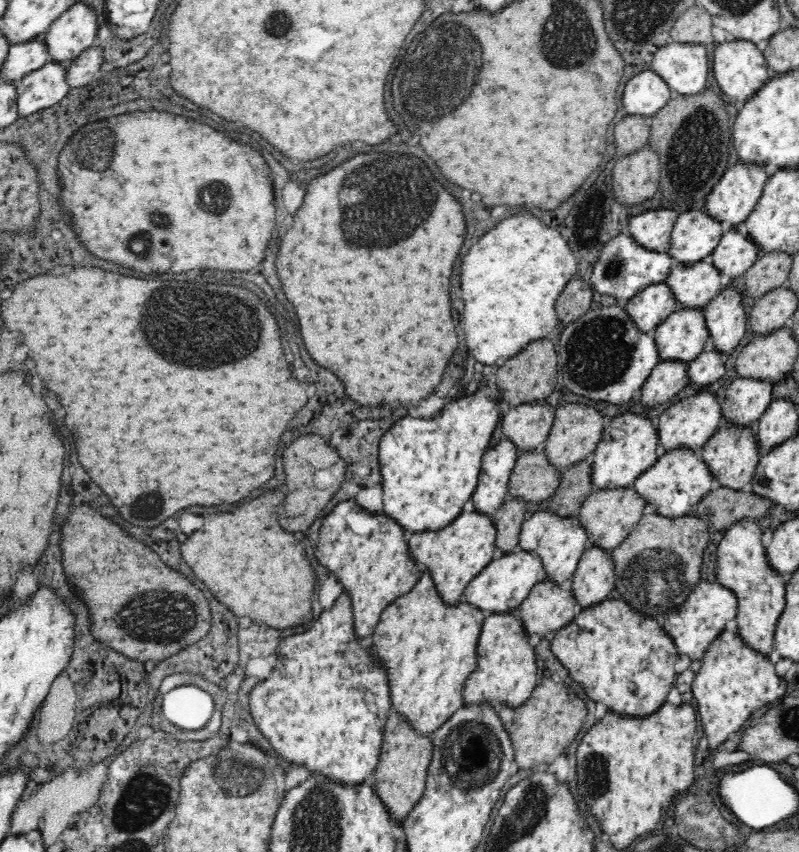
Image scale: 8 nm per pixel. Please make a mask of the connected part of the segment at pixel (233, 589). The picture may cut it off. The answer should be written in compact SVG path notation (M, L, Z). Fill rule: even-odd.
M272 490L262 498L260 508L254 508L250 502L244 504L240 508L240 528L236 514L206 516L204 526L182 544L184 562L224 606L236 616L248 616L275 630L294 628L312 620L310 602L316 584L316 574L306 560L302 544L278 526L276 506L282 500L284 494Z

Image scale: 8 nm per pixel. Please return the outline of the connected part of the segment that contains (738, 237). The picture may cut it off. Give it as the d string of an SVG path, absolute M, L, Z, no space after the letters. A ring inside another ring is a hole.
M739 227L723 233L709 261L721 276L735 280L746 274L759 258L758 243L746 237Z

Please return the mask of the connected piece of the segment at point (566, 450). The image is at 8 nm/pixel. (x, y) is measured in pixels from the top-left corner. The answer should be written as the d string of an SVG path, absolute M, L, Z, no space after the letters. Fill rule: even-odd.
M584 404L560 405L555 409L552 428L548 438L541 449L546 455L546 459L556 467L560 473L570 468L572 465L590 459L597 449L597 444L602 438L606 421L598 410Z

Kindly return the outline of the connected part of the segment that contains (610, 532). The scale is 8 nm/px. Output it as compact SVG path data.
M633 486L593 490L584 501L578 517L576 517L580 525L586 529L586 549L596 546L611 552L619 547L646 511L648 511L646 501L636 493Z

